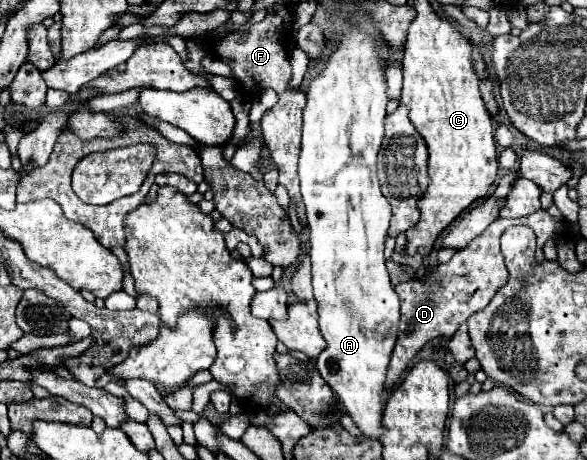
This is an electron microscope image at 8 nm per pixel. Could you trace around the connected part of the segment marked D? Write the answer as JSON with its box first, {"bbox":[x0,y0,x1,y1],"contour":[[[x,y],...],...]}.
{"bbox":[385,211,567,389],"contour":[[[537,211],[529,217],[521,219],[495,219],[479,237],[475,237],[465,249],[457,251],[453,259],[445,265],[439,265],[433,275],[429,275],[425,281],[405,281],[395,287],[399,299],[401,299],[401,325],[399,325],[399,337],[397,345],[391,355],[391,363],[387,369],[385,389],[393,389],[399,381],[403,371],[409,367],[411,359],[421,351],[421,347],[435,339],[435,337],[453,337],[457,329],[477,311],[485,309],[493,295],[508,281],[509,273],[505,265],[503,253],[499,249],[499,237],[503,231],[511,225],[527,225],[537,235],[537,261],[543,261],[543,245],[553,239],[567,237],[567,223],[553,219],[547,211]]]}

